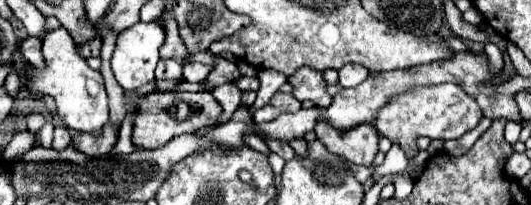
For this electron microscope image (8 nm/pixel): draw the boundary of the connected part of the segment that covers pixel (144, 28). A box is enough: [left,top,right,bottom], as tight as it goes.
[112,21,164,91]

